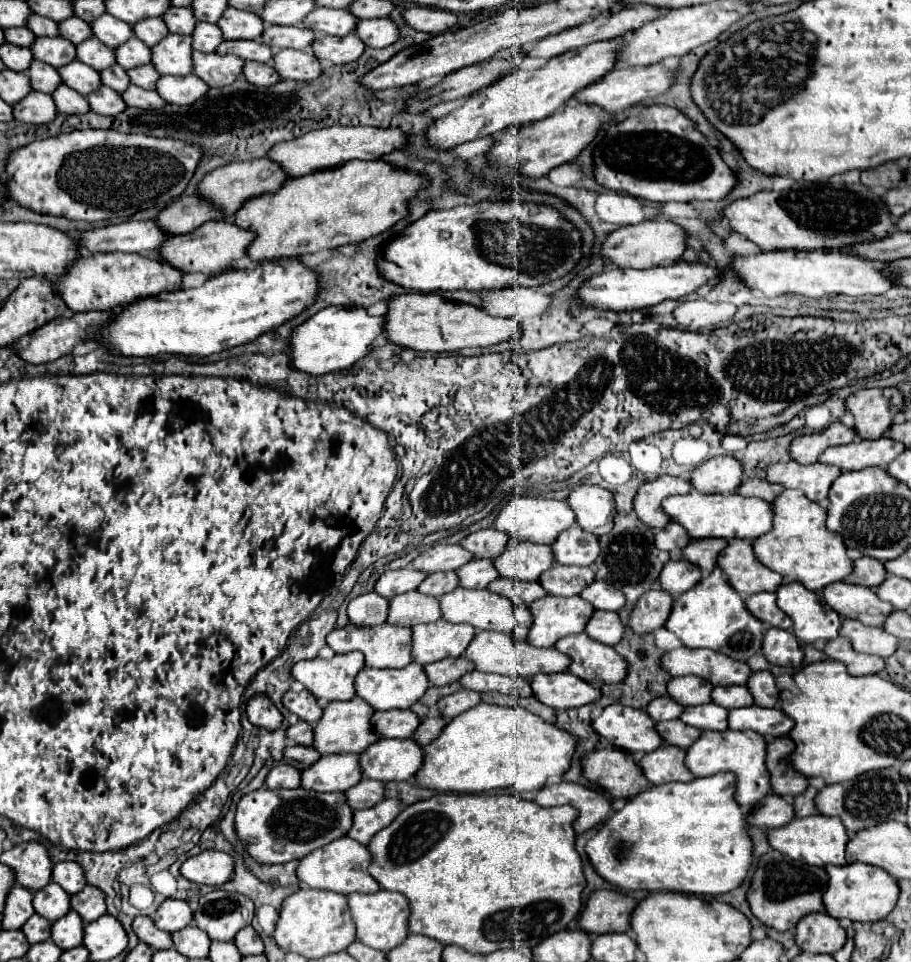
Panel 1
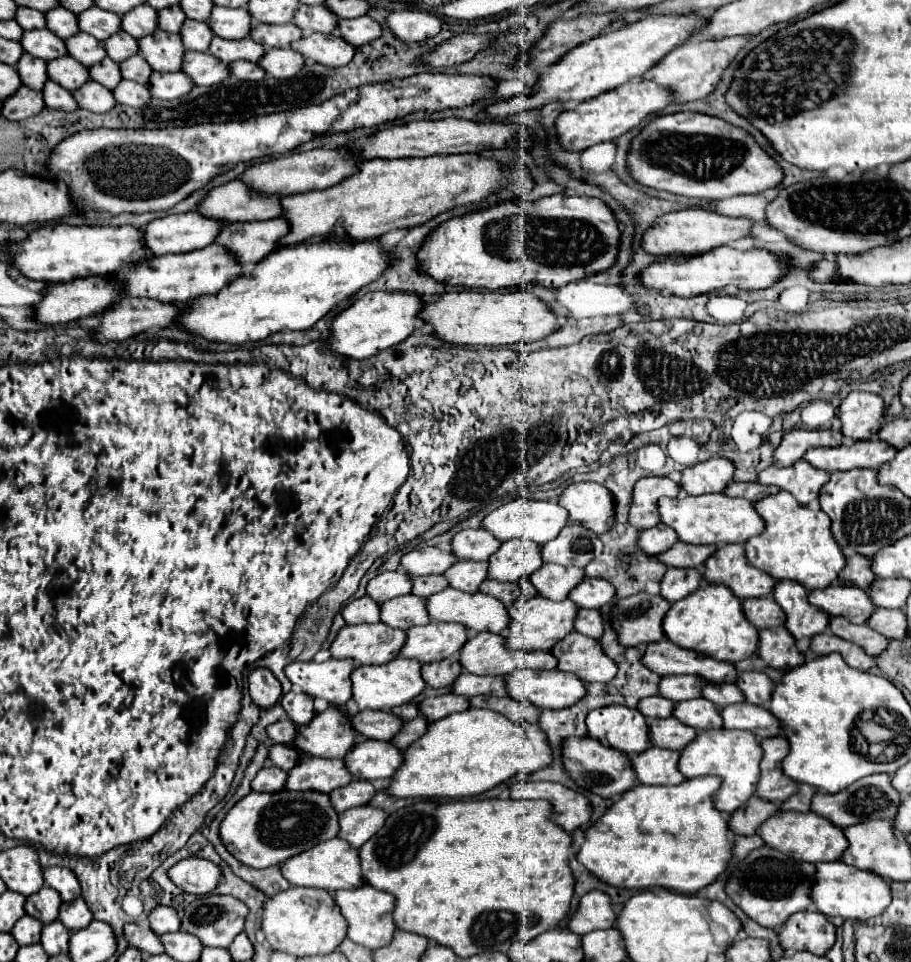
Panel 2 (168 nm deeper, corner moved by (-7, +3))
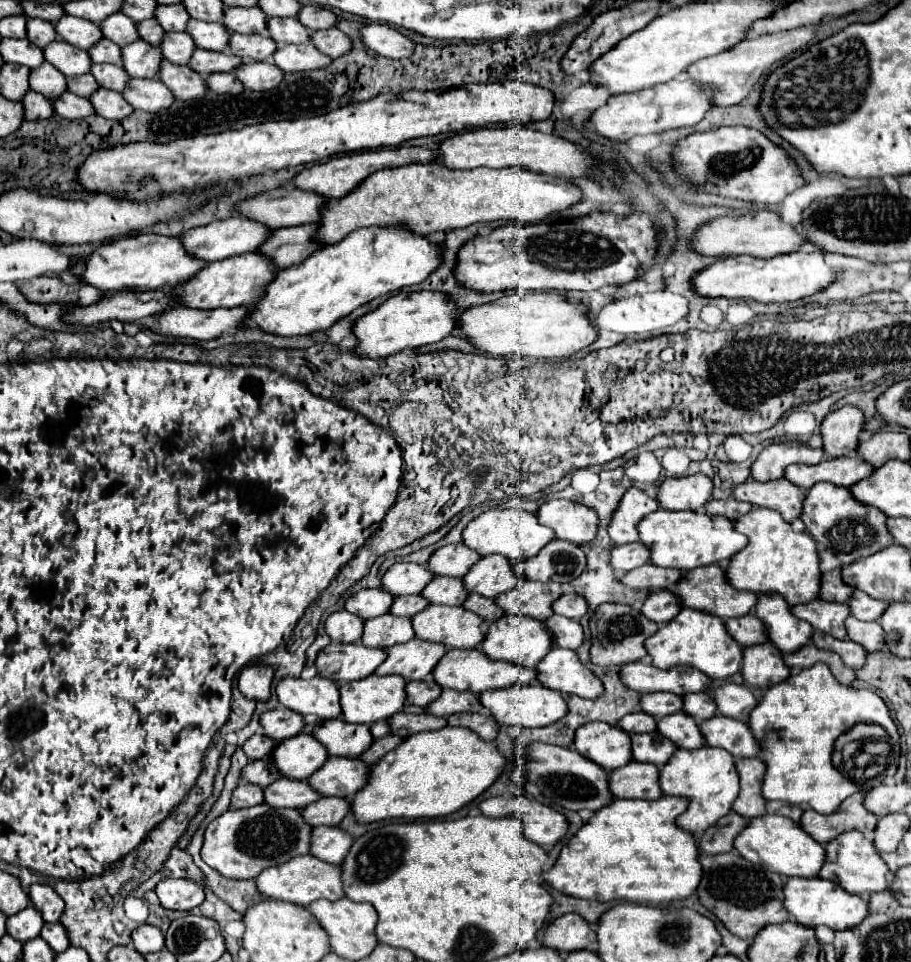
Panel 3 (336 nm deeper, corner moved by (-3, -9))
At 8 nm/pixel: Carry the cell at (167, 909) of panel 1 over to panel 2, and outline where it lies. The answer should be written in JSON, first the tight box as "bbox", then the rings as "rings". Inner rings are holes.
{"bbox":[150,905,182,935],"rings":[[[158,905],[152,913],[150,913],[150,929],[158,935],[164,935],[164,933],[174,933],[180,929],[182,925],[182,919],[178,915],[178,911],[170,905]]]}

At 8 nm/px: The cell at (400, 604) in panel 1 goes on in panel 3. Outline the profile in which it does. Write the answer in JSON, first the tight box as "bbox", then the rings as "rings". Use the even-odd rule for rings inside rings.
{"bbox":[362,613,414,649],"rings":[[[390,613],[364,621],[362,645],[374,649],[388,649],[396,643],[406,643],[414,639],[414,631],[410,629],[408,617],[394,617]]]}

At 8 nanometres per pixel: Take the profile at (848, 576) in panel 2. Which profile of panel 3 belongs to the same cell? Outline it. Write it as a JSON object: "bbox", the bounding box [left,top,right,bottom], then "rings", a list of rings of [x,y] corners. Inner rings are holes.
{"bbox":[820,569,850,603],"rings":[[[832,569],[828,573],[822,573],[822,587],[820,587],[820,599],[824,601],[836,601],[836,603],[848,603],[850,601],[850,585],[842,581],[842,575],[838,569]]]}

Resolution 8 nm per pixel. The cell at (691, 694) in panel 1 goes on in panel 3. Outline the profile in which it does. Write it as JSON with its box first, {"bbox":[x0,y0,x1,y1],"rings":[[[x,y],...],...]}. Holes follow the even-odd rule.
{"bbox":[638,693,682,719],"rings":[[[642,693],[638,707],[656,719],[662,719],[682,709],[682,697],[674,693]]]}

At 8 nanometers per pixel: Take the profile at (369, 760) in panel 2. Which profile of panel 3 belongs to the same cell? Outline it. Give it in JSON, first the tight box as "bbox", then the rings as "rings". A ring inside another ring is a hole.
{"bbox":[308,757,368,797],"rings":[[[328,757],[324,767],[308,777],[308,785],[322,797],[354,797],[354,793],[366,783],[368,765],[358,759]]]}

